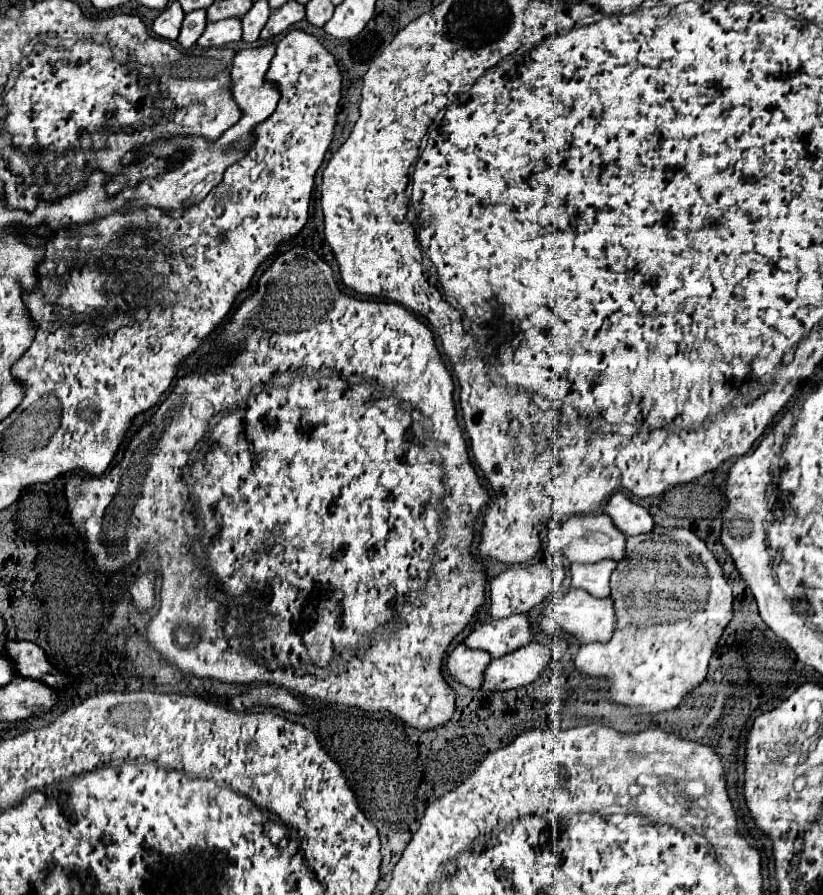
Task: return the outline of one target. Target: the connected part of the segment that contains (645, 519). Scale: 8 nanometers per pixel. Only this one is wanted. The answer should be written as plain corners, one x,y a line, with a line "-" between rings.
616,493
616,495
610,497
608,505
604,507
604,513
608,513
608,517
612,517
616,529
626,537
650,533
652,527
654,527
650,513
644,507
632,503
622,493

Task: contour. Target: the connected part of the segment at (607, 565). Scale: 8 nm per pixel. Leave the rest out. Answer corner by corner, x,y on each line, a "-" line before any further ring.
600,561
594,565
572,563
570,565
572,587
584,589
592,593
592,597
608,597
610,595
610,575
614,567
616,567
614,561

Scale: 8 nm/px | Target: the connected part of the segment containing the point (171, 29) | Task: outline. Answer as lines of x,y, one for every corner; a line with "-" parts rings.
178,1
170,3
152,23
152,31
162,37
162,39
168,39
168,41
174,41
176,35
180,33
180,27
182,27
182,19
184,19
184,11
180,7

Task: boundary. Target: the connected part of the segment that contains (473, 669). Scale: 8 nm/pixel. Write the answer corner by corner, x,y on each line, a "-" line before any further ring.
458,645
450,655
446,669
448,673
468,689
480,689
482,685
482,671
490,663
490,655
484,651
474,651
468,647

